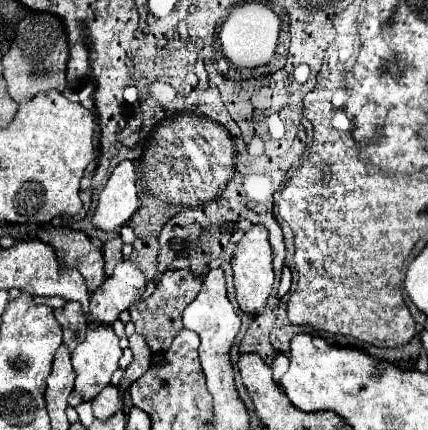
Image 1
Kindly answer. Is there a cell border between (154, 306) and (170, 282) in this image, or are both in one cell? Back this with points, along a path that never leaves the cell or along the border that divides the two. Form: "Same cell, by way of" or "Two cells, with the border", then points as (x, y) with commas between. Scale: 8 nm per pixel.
Same cell, by way of (161, 293)

